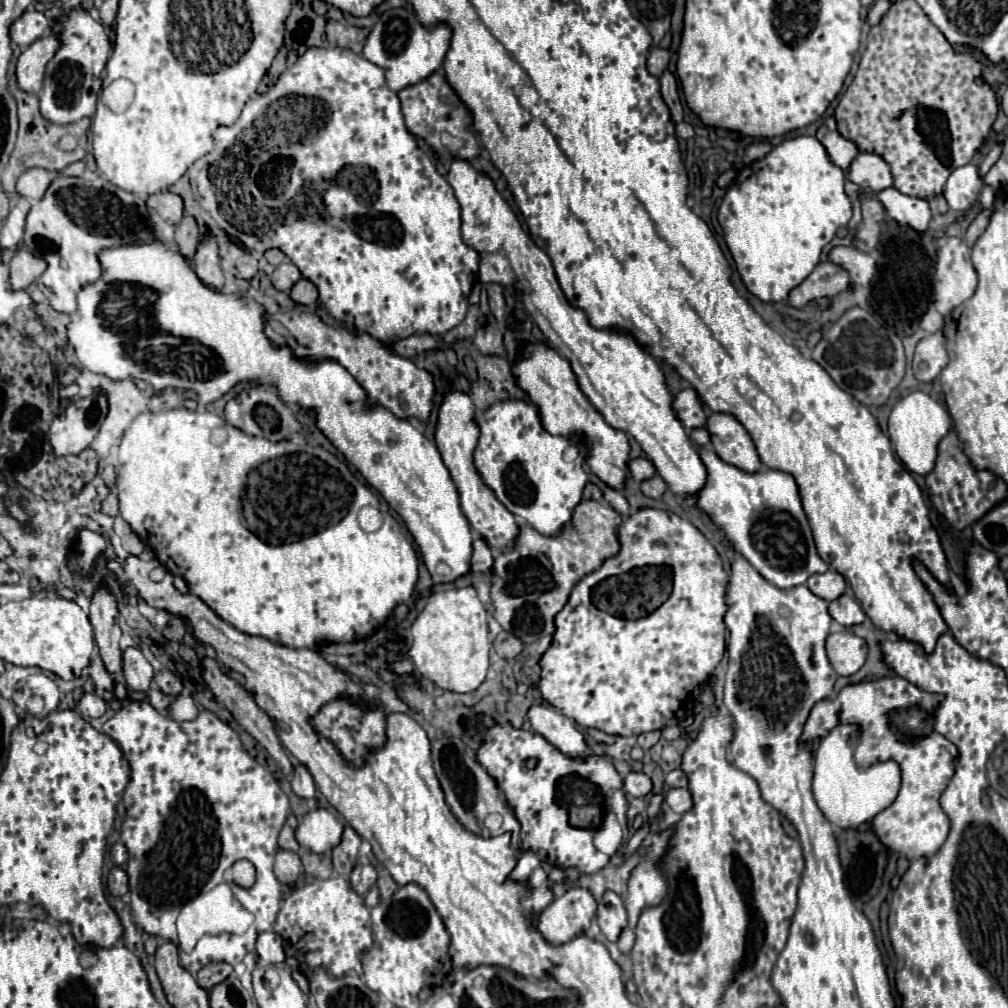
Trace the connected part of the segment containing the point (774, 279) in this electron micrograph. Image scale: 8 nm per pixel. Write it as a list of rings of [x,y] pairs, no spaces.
[[[814,136],[784,140],[766,158],[754,164],[758,164],[758,168],[754,166],[750,176],[748,170],[742,170],[734,186],[726,192],[718,208],[718,222],[744,286],[762,302],[786,302],[788,294],[818,266],[824,246],[834,240],[838,228],[846,226],[852,218],[852,200],[844,190],[846,172],[830,162],[826,148]]]

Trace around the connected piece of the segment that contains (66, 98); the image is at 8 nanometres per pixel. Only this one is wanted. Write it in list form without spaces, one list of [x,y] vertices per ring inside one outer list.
[[[82,8],[66,12],[62,16],[62,26],[62,50],[58,50],[58,54],[46,66],[44,86],[40,92],[40,110],[44,118],[50,118],[50,122],[70,124],[82,118],[92,118],[98,94],[102,90],[102,72],[110,58],[112,44],[106,26],[92,20],[92,16]]]

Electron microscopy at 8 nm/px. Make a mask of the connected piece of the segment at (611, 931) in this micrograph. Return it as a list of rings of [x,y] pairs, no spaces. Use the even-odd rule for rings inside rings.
[[[614,892],[604,894],[602,902],[598,904],[598,926],[600,926],[602,934],[610,942],[616,942],[620,932],[626,928],[626,924],[628,924],[628,916],[626,916],[622,898]]]

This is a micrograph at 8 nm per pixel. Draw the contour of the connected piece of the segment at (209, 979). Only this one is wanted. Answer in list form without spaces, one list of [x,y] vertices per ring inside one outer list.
[[[210,964],[210,966],[204,966],[204,968],[196,974],[196,982],[198,982],[204,990],[210,992],[214,986],[222,984],[230,974],[232,974],[232,966],[230,966],[230,964]]]

